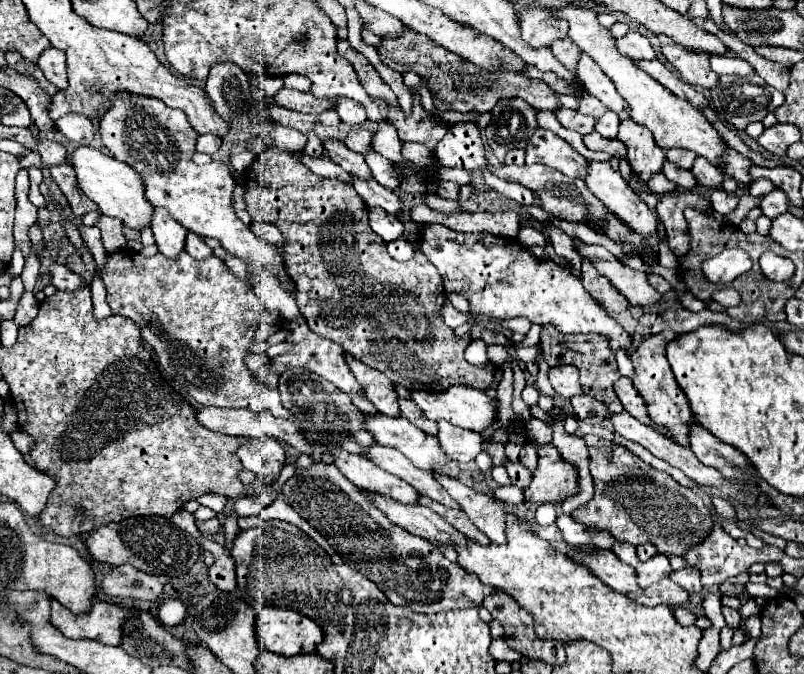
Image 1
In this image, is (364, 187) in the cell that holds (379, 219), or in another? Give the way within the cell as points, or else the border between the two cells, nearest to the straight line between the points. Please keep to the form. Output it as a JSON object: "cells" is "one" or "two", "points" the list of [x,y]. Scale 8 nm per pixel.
{"cells":"two","points":[[369,208],[381,207],[382,209],[385,209],[388,213],[391,213],[392,215],[400,216]]}

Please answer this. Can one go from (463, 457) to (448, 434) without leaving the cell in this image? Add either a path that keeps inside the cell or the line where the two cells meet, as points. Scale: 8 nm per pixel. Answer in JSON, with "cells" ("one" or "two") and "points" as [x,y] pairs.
{"cells":"one","points":[[468,455]]}

